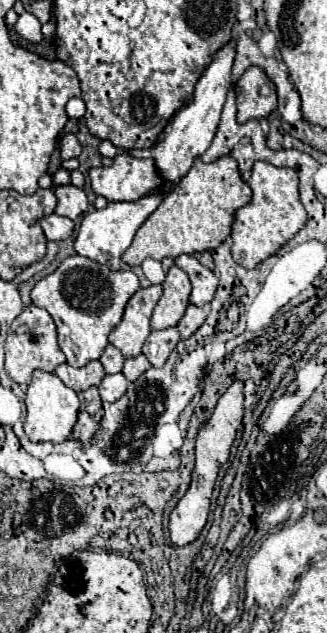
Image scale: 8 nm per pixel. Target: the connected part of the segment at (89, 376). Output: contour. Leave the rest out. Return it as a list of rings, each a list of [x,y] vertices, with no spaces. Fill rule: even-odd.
[[[92,360],[82,368],[72,368],[68,364],[60,364],[54,372],[68,388],[72,388],[76,392],[82,392],[90,386],[98,386],[102,382],[102,378],[106,376],[106,372],[98,360]]]

